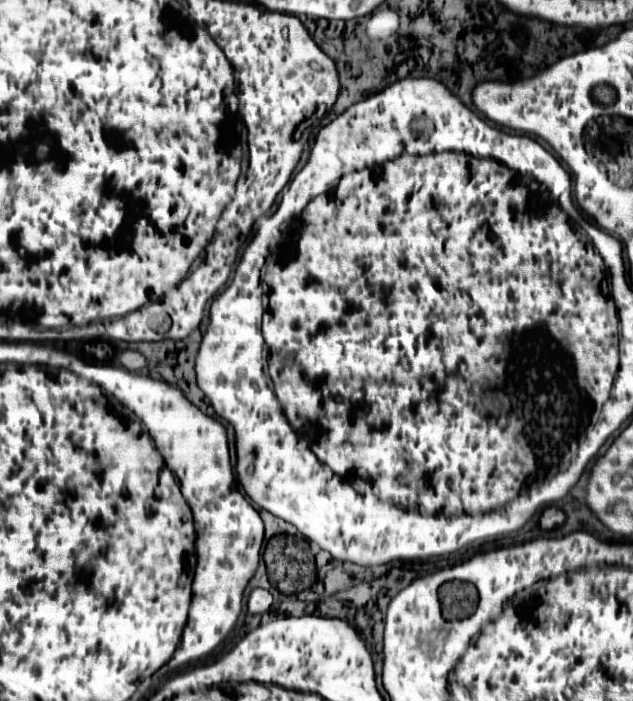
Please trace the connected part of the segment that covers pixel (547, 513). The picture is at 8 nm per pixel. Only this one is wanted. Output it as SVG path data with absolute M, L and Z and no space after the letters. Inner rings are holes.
M547 507L541 513L539 525L541 525L541 529L555 529L555 527L563 525L563 521L565 521L565 513L559 507Z

